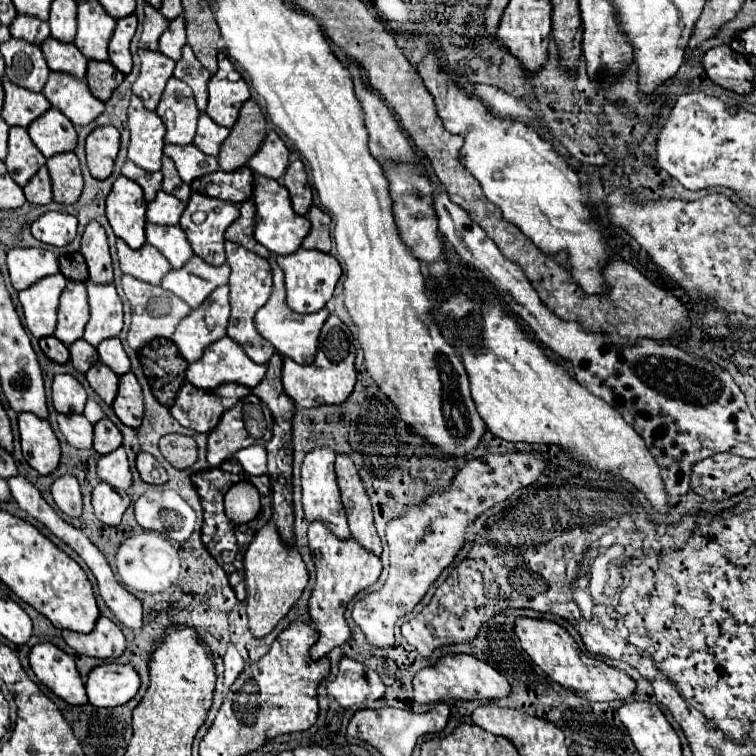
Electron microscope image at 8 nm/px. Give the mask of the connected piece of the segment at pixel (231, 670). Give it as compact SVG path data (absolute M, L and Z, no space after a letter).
M229 644L227 652L225 652L225 686L231 686L235 682L235 678L239 676L239 672L245 668L245 660L241 660L241 654L237 654L237 648L233 648L233 644Z

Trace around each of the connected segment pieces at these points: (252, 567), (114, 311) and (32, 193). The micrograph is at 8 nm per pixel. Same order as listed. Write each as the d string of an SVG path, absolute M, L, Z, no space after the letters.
M269 520L261 530L257 530L253 542L245 552L245 588L247 588L247 614L249 614L249 628L253 636L263 638L269 634L275 624L293 608L299 600L301 592L307 586L309 572L305 562L301 560L295 546L289 546L277 532L273 520Z
M91 280L85 282L91 306L91 318L85 326L83 338L97 346L101 340L119 336L123 328L123 304L113 284L93 284Z
M39 168L39 172L23 186L25 198L33 204L49 204L53 200L53 192L51 192L51 178L47 168Z

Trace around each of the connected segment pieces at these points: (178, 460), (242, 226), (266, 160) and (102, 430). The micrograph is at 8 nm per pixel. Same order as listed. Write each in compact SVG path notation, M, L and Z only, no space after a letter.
M165 434L159 442L159 448L161 454L169 460L169 464L179 470L193 466L197 460L197 444L191 436Z
M251 198L245 200L239 210L241 210L241 214L239 214L239 218L227 228L225 240L237 242L237 244L245 246L247 250L251 250L251 252L255 252L255 254L259 254L259 256L263 256L263 258L269 258L271 254L267 252L267 248L263 248L263 246L253 238L253 230L255 230L255 228L253 228L253 218L255 218L255 204L253 204L253 200L251 200Z
M269 132L263 146L257 150L257 154L247 164L255 174L279 180L287 170L289 150L275 132Z
M101 418L95 424L95 444L93 444L93 448L99 454L113 452L117 446L121 446L121 442L123 442L123 436L109 418Z

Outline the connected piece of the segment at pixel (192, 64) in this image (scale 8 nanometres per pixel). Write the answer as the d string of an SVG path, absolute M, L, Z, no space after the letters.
M185 44L183 54L181 54L181 60L177 62L173 76L191 86L191 90L193 90L193 94L195 94L197 108L199 108L201 112L205 112L205 108L207 108L207 80L211 78L211 74L209 74L207 70L203 72L203 66L201 66L199 60L195 58L191 46Z

